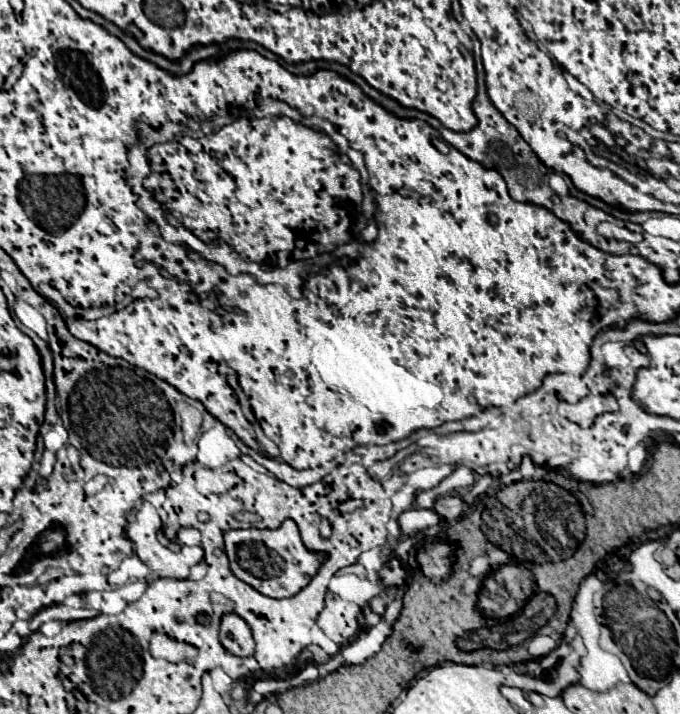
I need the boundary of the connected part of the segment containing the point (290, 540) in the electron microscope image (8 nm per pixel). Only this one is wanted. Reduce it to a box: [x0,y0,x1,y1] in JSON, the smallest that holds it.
[225,520,321,598]

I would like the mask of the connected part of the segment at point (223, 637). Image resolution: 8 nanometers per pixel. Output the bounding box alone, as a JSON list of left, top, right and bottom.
[219,614,255,656]

